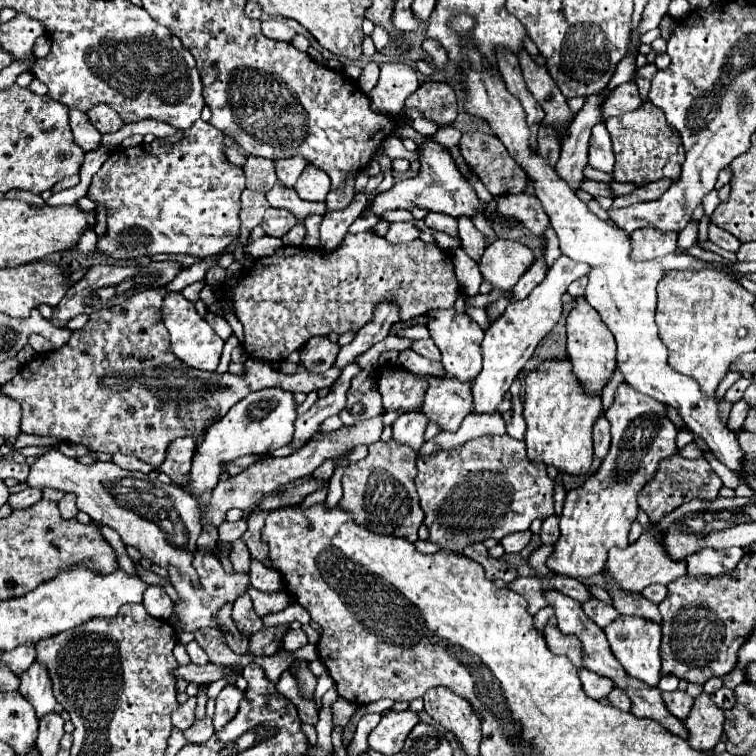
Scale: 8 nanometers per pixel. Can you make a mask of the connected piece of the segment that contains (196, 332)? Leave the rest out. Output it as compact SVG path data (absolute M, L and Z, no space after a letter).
M168 293L162 305L162 317L164 317L164 325L170 331L170 347L176 353L176 357L182 359L188 367L216 371L224 341L214 333L214 329L204 319L198 317L194 303L184 299L180 293Z

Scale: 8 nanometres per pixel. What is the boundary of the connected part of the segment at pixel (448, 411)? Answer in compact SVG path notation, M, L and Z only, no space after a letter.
M452 377L430 379L422 413L436 421L444 431L456 431L472 411L472 385Z

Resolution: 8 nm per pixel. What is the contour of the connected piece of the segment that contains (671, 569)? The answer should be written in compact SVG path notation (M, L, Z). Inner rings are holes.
M646 529L640 539L632 545L628 545L626 549L620 547L612 547L608 553L608 561L606 561L606 571L608 575L618 581L618 585L626 591L634 591L640 593L644 587L660 583L660 585L668 585L674 579L686 575L686 565L684 561L672 561L660 541L660 529Z

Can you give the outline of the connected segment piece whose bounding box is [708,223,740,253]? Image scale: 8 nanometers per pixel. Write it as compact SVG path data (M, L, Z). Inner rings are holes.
M714 223L708 225L708 239L710 239L712 243L716 243L718 247L722 247L724 251L732 251L732 253L736 253L736 251L740 249L740 241L738 241L734 235L726 233L724 229L716 227Z

